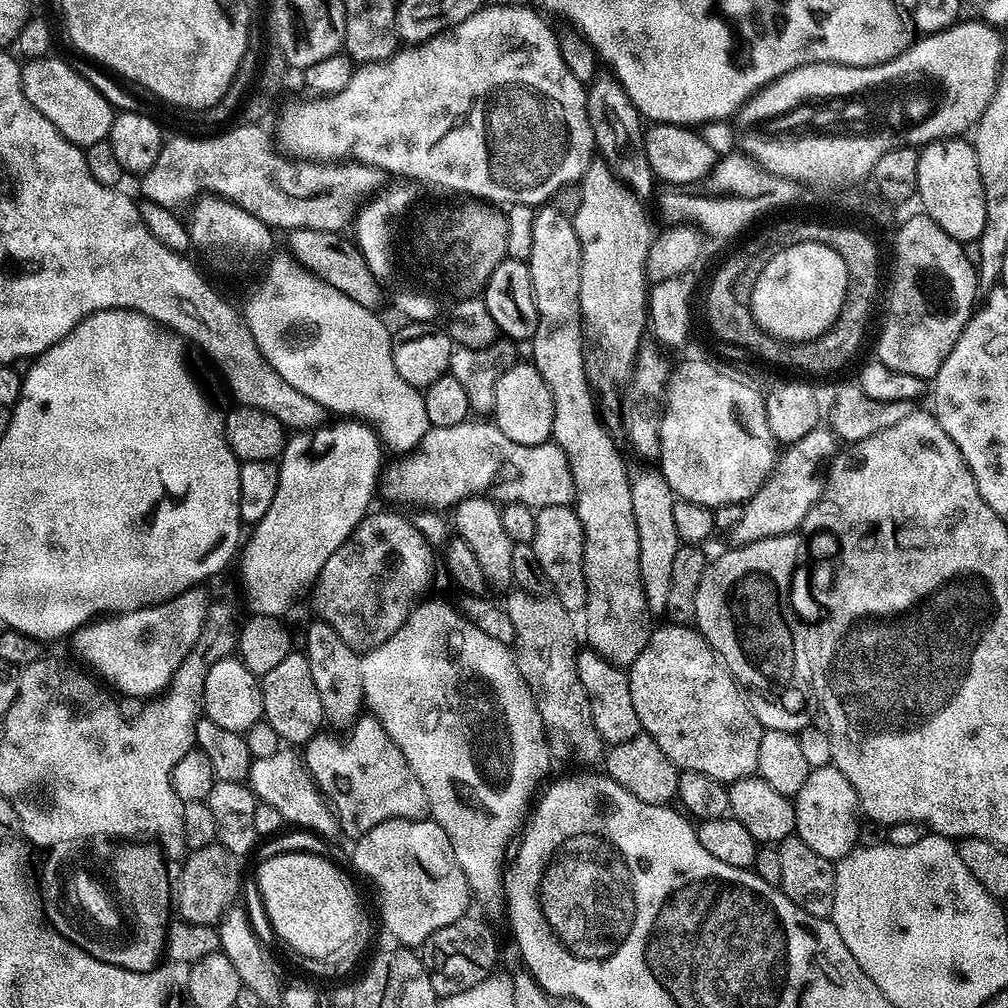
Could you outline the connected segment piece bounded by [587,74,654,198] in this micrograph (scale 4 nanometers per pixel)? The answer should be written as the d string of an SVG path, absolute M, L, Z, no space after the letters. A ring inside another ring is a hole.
M597 75L587 85L588 117L592 123L592 133L601 157L604 157L624 182L641 198L647 198L652 192L654 177L652 167L646 158L644 149L644 129L640 111L632 104L632 99L626 94L615 75ZM600 76L600 77L599 77Z

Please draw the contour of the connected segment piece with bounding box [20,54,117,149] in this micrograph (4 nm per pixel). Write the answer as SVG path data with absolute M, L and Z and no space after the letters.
M49 54L43 60L27 61L20 69L22 90L24 96L56 129L79 148L94 146L94 142L108 139L112 123L117 113L112 104L79 72L71 68L64 60L55 60L55 55Z

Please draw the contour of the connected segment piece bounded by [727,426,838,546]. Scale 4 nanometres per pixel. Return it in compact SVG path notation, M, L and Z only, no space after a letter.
M818 426L798 442L787 445L769 472L766 482L743 505L741 520L727 533L728 544L739 546L771 536L787 536L804 523L808 511L820 500L824 491L822 469L838 448L837 437L827 427Z

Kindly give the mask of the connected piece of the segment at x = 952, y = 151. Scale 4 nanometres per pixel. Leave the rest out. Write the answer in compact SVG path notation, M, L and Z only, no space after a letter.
M945 138L923 145L919 154L916 196L924 207L921 208L923 215L938 222L938 226L942 226L942 230L959 244L979 240L982 226L986 226L986 194L978 170L976 149L967 139Z

